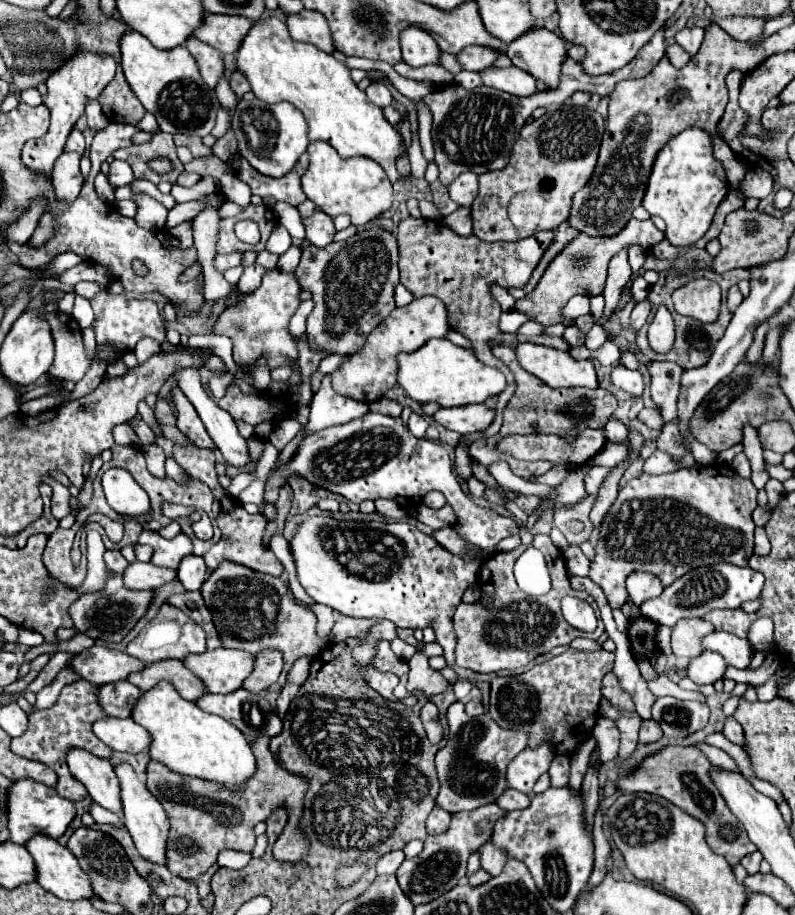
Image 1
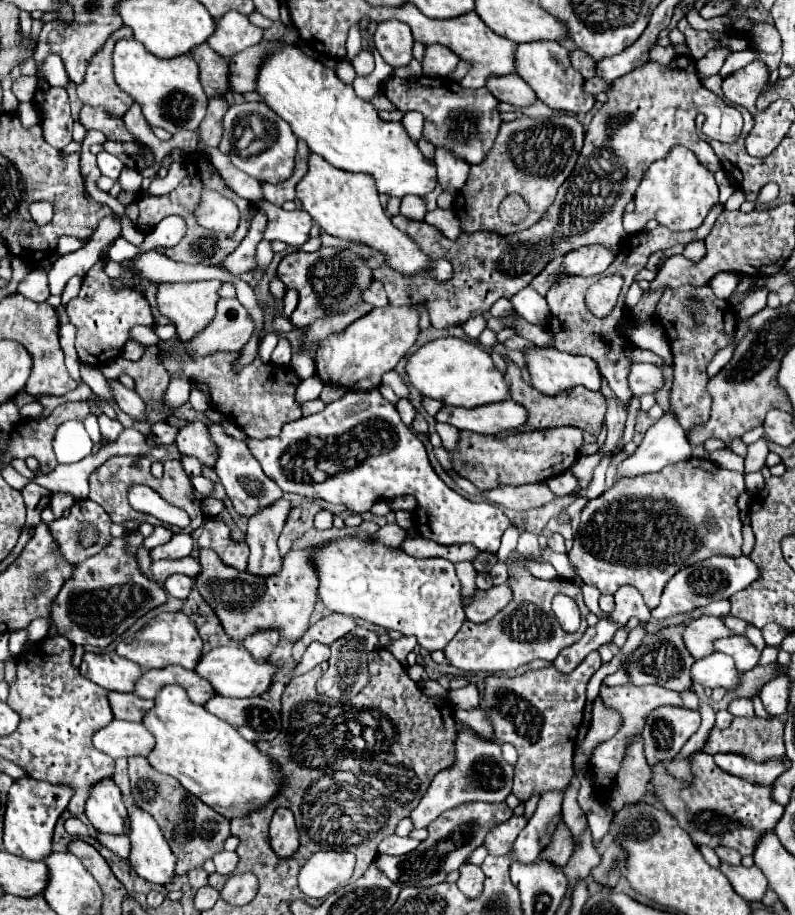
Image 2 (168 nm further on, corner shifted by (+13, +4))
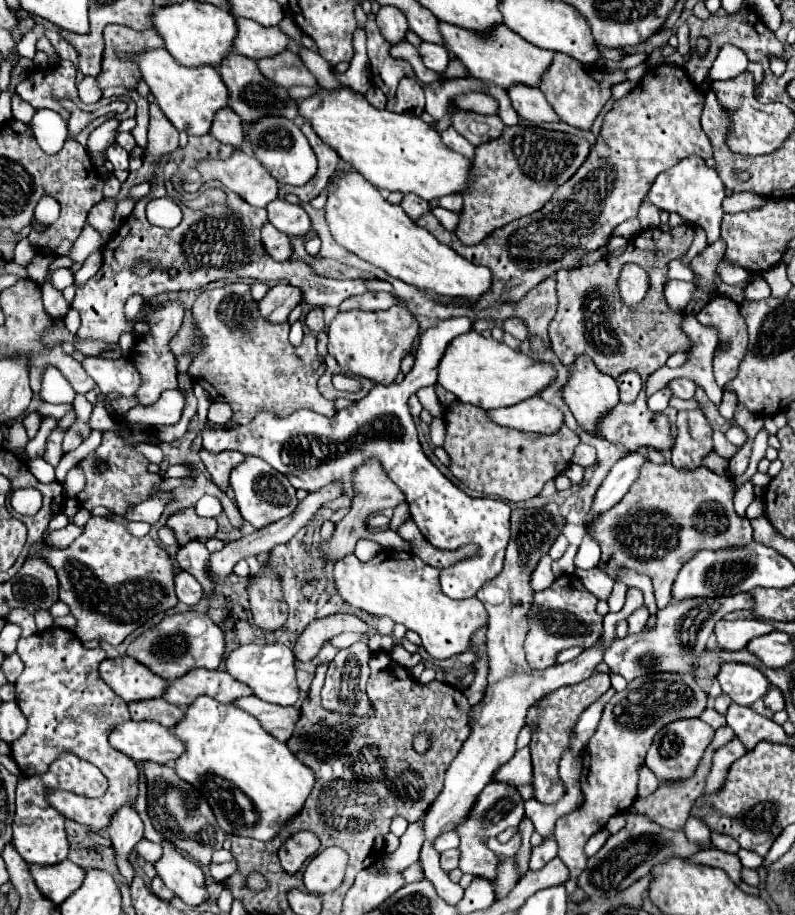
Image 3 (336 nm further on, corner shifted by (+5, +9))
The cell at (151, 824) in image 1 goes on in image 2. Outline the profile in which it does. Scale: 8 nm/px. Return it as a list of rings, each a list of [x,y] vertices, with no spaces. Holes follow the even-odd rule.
[[[128,807],[130,815],[130,841],[132,853],[130,863],[134,871],[156,885],[168,885],[174,879],[176,857],[162,837],[158,823],[150,817],[150,813],[142,811],[140,807]]]

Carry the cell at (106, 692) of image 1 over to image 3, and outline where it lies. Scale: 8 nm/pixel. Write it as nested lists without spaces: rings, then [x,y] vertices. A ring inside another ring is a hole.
[[[150,698],[150,700],[138,700],[128,704],[130,716],[134,720],[154,720],[160,722],[166,728],[172,728],[180,718],[184,708],[166,702],[164,698]]]

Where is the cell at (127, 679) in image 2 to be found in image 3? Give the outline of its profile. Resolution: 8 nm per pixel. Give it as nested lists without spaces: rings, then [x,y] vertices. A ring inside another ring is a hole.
[[[130,656],[102,660],[100,676],[126,702],[158,698],[168,684],[158,674],[150,672],[146,666],[142,666],[138,660],[132,660]]]

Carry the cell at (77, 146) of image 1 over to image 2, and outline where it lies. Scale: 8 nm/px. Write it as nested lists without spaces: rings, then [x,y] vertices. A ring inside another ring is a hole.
[[[50,87],[42,93],[42,109],[50,109],[46,117],[42,117],[44,141],[54,149],[62,151],[72,141],[72,115],[70,101],[64,87]]]

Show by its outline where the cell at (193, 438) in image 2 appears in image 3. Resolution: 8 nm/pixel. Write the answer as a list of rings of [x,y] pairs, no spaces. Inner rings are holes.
[[[200,448],[198,452],[202,464],[206,466],[206,470],[210,472],[212,480],[222,488],[226,490],[230,484],[228,484],[228,476],[230,476],[230,470],[234,464],[240,464],[244,460],[244,456],[240,452],[234,452],[234,450],[224,450],[224,452],[208,452],[206,448]]]

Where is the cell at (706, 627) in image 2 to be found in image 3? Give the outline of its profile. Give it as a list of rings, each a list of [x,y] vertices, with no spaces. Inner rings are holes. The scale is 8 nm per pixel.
[[[718,620],[714,626],[714,636],[718,650],[734,652],[742,650],[750,638],[772,632],[772,626],[762,620]]]

